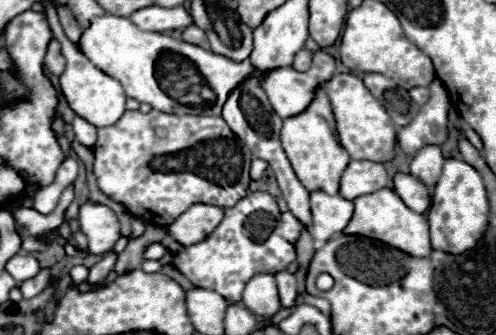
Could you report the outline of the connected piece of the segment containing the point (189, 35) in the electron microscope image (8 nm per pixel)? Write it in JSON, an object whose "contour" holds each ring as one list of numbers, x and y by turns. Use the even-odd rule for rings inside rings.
{"contour":[[195,25,187,27,187,29,183,31,181,39,183,39,183,41,187,41,187,43,195,43,195,45,199,45,199,47,203,47,203,49,209,49,209,41,207,41,205,31,203,31,203,29,199,29,199,27,195,27]]}

